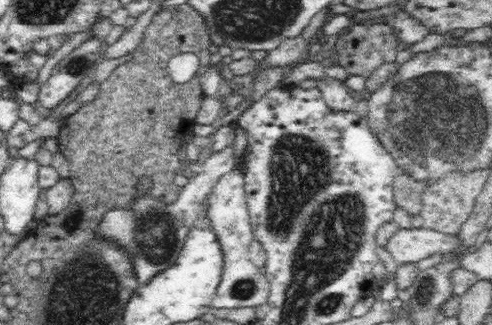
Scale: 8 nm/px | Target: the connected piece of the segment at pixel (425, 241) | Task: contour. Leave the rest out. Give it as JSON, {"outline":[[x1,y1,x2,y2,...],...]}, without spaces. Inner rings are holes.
{"outline":[[424,227,398,230,388,242,387,251,398,265,408,266,452,252,458,238]]}

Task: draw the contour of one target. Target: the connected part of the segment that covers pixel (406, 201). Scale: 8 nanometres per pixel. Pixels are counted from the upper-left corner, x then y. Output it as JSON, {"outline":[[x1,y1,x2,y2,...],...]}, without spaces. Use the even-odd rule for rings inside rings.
{"outline":[[400,171,394,181,394,198,400,210,406,210,406,214,411,218,421,216,422,198,424,194,434,186,434,180,414,179,410,172]]}

